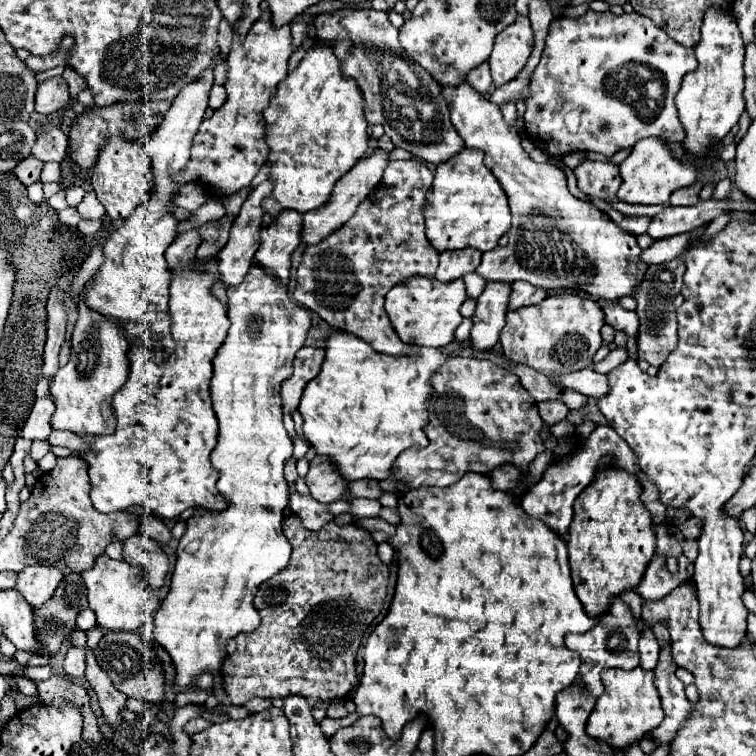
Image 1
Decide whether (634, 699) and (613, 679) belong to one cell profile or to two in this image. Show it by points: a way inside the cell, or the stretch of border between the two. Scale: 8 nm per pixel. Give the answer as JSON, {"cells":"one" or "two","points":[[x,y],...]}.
{"cells":"one","points":[[623,689]]}

